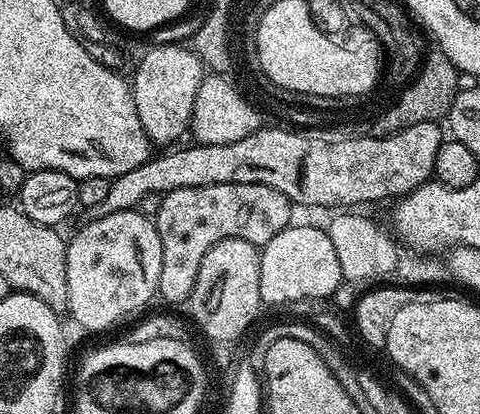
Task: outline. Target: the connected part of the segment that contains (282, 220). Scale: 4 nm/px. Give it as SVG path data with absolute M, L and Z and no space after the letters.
M218 184L217 186L189 186L181 190L163 193L161 208L154 216L155 228L161 238L161 278L158 295L164 296L171 304L179 304L190 297L197 282L197 270L205 254L217 242L222 240L244 240L256 246L271 241L281 230L292 223L293 205L285 194L273 190L264 184Z

